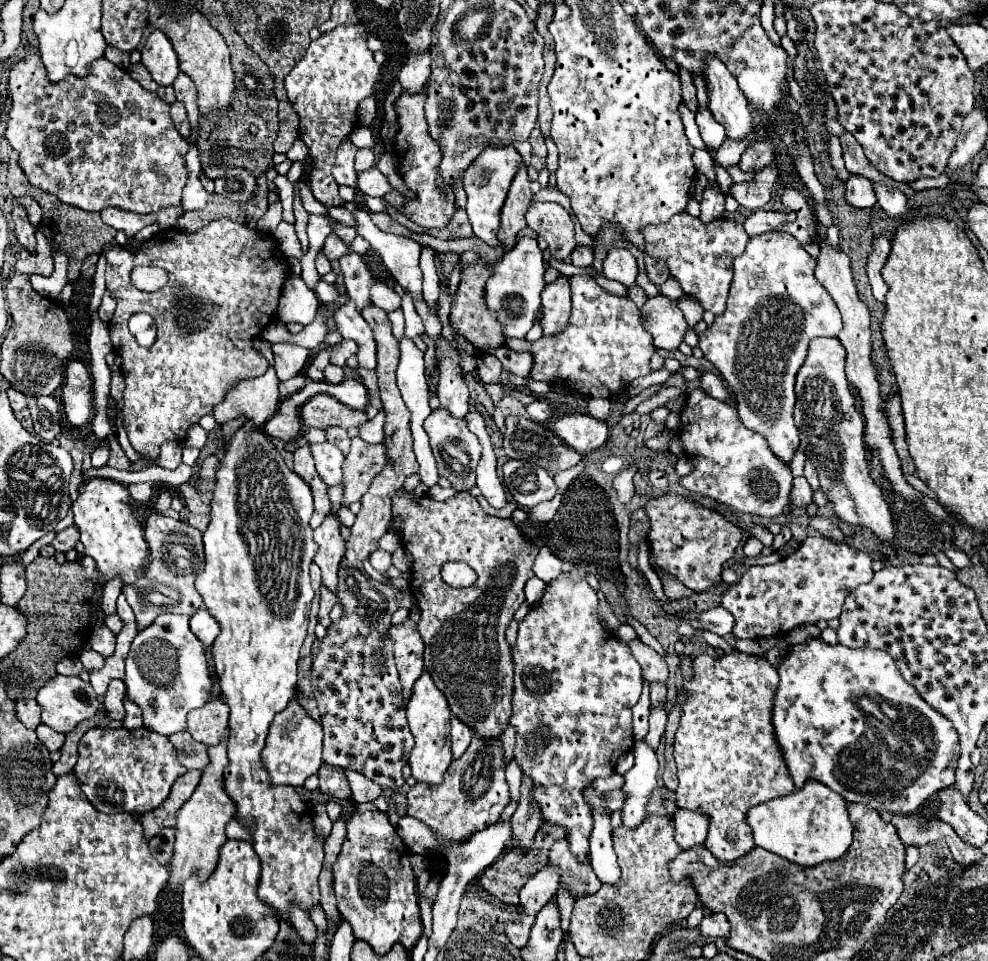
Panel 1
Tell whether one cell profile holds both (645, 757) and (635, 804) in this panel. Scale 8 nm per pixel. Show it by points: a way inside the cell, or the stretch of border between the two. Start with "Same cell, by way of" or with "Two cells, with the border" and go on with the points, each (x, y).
Same cell, by way of (639, 781)

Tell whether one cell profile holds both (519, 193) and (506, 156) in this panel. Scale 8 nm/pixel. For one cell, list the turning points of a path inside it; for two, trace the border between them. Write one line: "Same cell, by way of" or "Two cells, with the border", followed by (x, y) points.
Two cells, with the border (500, 245), (498, 230), (500, 229), (501, 209), (506, 201), (510, 186), (518, 173), (519, 165), (523, 162)

